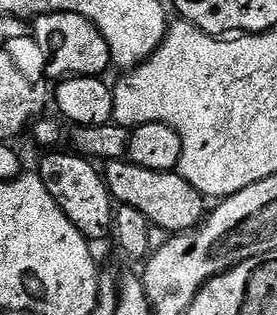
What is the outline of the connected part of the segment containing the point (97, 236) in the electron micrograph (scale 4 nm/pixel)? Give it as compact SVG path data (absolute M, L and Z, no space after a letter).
M51 151L37 168L37 176L45 183L45 191L53 195L57 207L65 211L67 218L81 231L81 235L87 238L88 242L103 241L112 236L113 222L115 220L116 206L110 191L107 190L107 182L104 174L99 173L94 164L88 158L80 157L74 152Z

